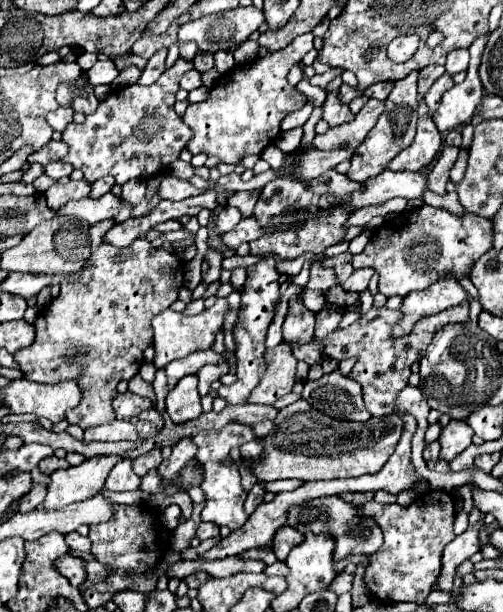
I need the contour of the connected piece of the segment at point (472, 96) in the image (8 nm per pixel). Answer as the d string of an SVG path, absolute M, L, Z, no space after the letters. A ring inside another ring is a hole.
M487 35L479 37L471 47L471 61L467 69L467 77L463 83L457 83L447 93L443 93L439 109L433 113L433 121L441 133L461 127L471 121L475 115L481 99L483 99L483 85L479 81L479 57L487 44Z

